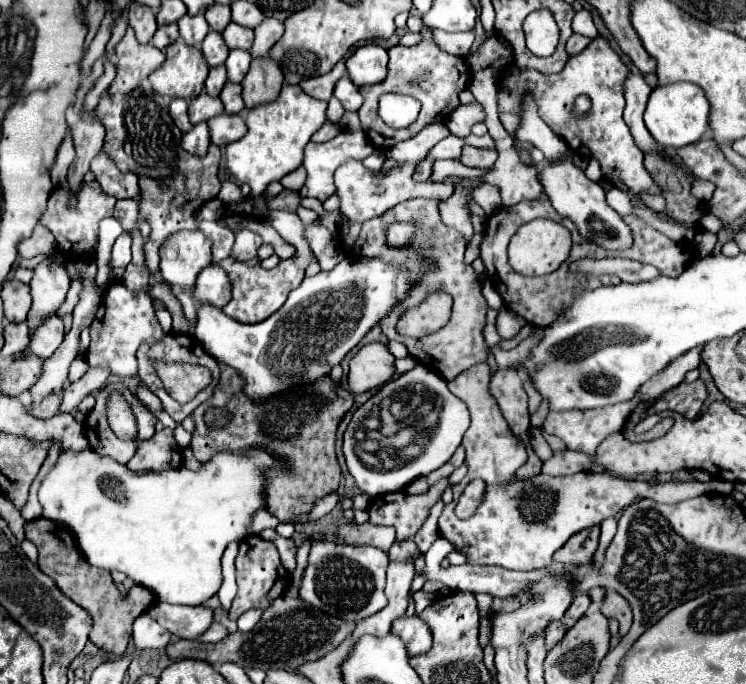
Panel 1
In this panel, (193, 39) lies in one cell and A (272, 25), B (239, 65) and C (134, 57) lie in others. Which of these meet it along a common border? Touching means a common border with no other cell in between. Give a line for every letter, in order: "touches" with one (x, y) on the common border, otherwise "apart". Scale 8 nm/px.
A: apart
B: apart
C: apart

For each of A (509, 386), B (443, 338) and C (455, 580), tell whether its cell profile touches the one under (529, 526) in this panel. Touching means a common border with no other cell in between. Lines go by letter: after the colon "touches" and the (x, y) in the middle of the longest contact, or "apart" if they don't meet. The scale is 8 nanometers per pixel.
A: touches (505, 418)
B: touches (465, 369)
C: touches (509, 568)

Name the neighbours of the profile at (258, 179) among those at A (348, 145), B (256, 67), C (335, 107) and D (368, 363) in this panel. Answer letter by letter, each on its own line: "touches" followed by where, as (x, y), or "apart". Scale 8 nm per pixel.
A: touches (304, 152)
B: touches (263, 103)
C: touches (326, 110)
D: apart

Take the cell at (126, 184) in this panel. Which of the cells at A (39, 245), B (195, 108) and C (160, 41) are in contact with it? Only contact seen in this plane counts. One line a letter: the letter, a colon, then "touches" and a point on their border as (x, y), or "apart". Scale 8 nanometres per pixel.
A: apart
B: apart
C: apart

